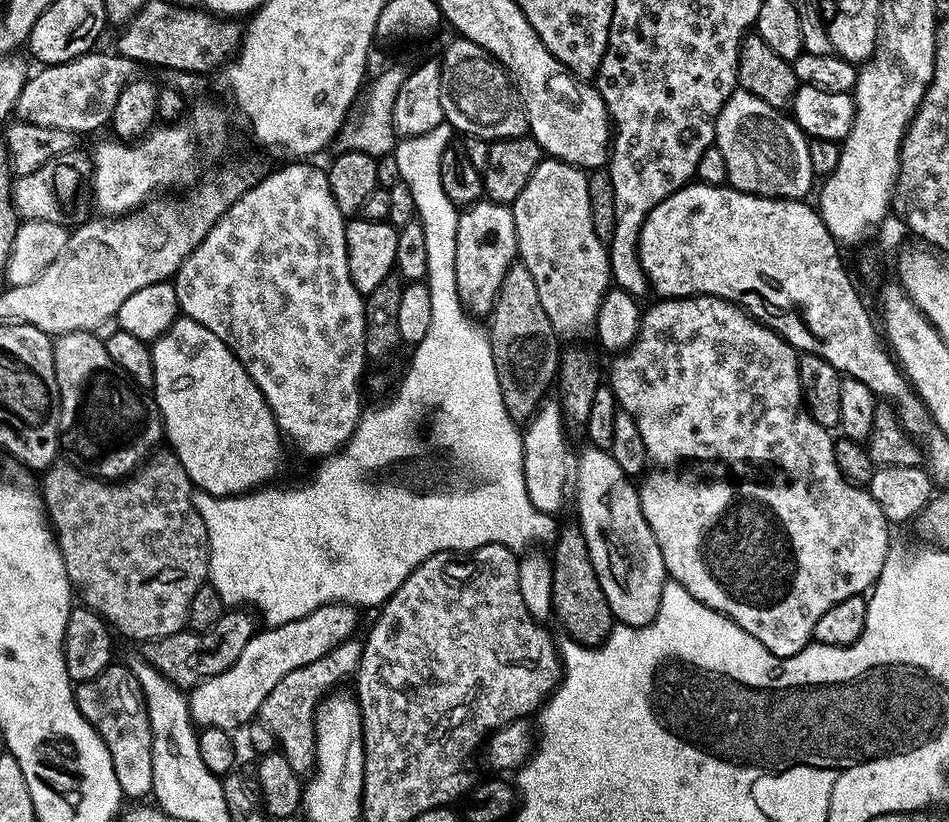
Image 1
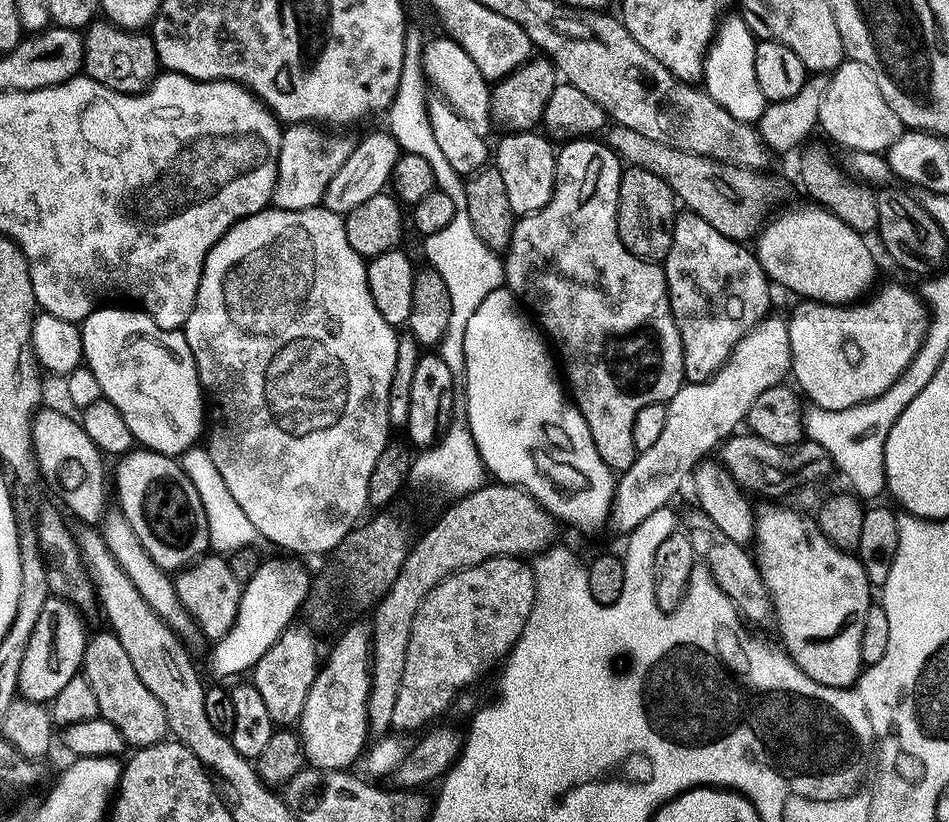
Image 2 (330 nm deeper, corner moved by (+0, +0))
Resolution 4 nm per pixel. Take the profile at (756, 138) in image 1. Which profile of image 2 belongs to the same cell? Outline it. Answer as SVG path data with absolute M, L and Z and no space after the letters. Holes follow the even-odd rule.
M741 15L727 16L719 23L712 46L704 62L704 88L728 114L746 122L758 122L765 112L768 101L762 94L757 75L754 74L757 39L749 31Z

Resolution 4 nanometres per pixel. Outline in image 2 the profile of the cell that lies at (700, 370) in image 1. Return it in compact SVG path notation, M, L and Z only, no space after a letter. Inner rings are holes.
M768 502L755 513L754 556L769 594L775 623L780 623L780 636L784 639L783 651L791 656L806 675L822 686L851 688L861 674L862 630L866 614L874 603L873 585L868 583L866 570L859 555L838 549L824 536L817 521L803 516L792 508L779 508L779 503Z

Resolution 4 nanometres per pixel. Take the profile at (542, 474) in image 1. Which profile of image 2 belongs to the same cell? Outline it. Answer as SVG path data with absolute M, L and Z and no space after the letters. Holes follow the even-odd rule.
M501 286L490 290L490 294L486 294L486 298L482 298L482 306L478 306L478 310L474 310L474 314L470 314L470 322L462 325L462 332L464 332L462 396L463 399L464 396L468 399L466 423L472 432L476 448L480 451L480 457L482 458L485 469L491 475L493 472L496 475L493 477L499 483L514 484L516 487L524 489L525 492L529 492L557 521L563 522L565 520L566 523L573 524L574 527L581 528L584 532L596 532L603 524L607 525L609 523L612 515L612 501L616 494L617 477L614 475L612 469L606 466L606 462L602 462L602 454L598 454L598 446L594 446L594 438L590 434L590 426L586 426L586 418L570 399L565 385L561 381L561 385L556 381L555 372L558 372L558 364L554 359L553 353L550 351L549 345L542 339L541 329L531 319L528 321L516 307L518 307L518 301L516 295L512 293L511 287Z

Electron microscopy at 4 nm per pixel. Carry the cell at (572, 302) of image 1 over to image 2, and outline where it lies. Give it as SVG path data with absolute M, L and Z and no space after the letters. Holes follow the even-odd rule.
M572 138L567 141L556 153L556 185L554 186L554 194L550 198L550 202L546 202L546 206L542 206L542 210L538 210L531 216L519 217L516 221L516 225L512 228L512 241L508 243L506 249L506 280L511 285L511 290L516 295L517 301L524 302L532 296L532 284L541 292L540 301L536 304L536 316L535 319L538 321L539 327L546 333L547 339L554 345L556 343L555 351L558 353L559 363L562 365L562 372L565 372L568 380L566 379L567 387L570 389L571 399L574 401L577 408L580 409L581 414L586 418L586 426L590 426L590 434L594 438L594 446L598 446L598 454L602 454L602 462L606 462L606 466L612 469L613 473L619 474L625 472L628 467L636 460L638 455L636 447L634 446L634 438L632 437L632 427L634 426L634 418L638 414L638 410L642 410L642 406L650 406L651 404L662 404L667 405L669 400L674 398L674 394L678 394L678 390L684 387L686 381L684 378L684 347L682 346L682 338L680 337L680 331L676 325L676 320L672 316L672 311L668 309L668 287L666 286L666 278L664 277L664 269L659 263L643 260L638 258L634 254L630 254L630 250L626 250L626 246L622 246L622 238L618 238L618 226L616 225L616 207L618 206L618 190L620 189L620 173L622 171L622 161L611 148L608 147L607 143L601 142L600 144L596 138Z

